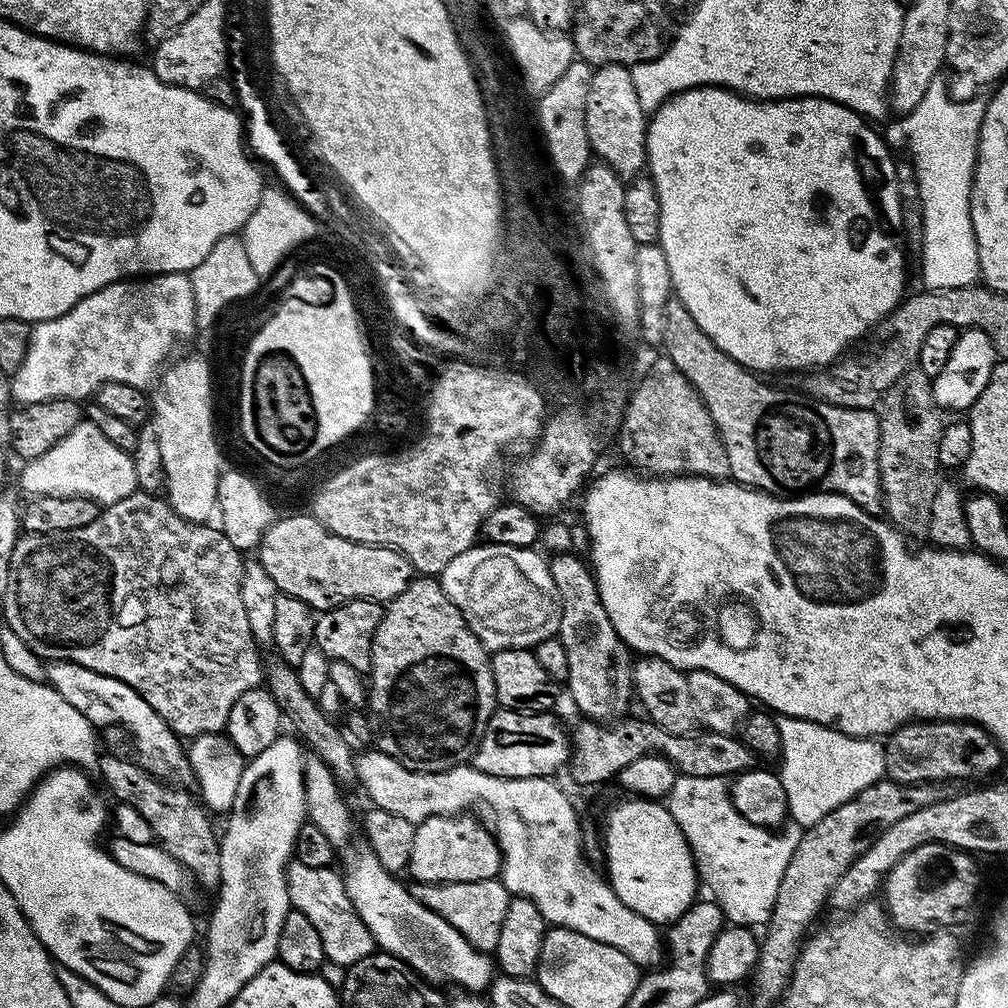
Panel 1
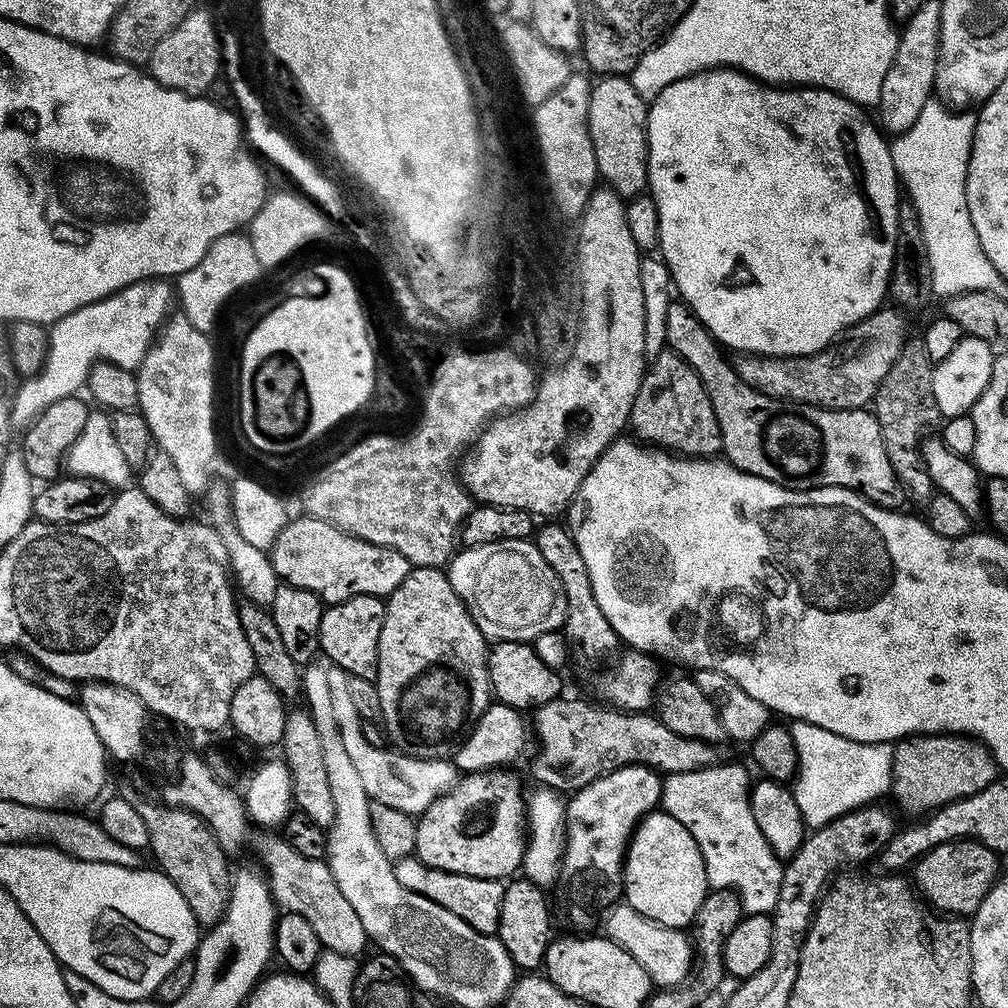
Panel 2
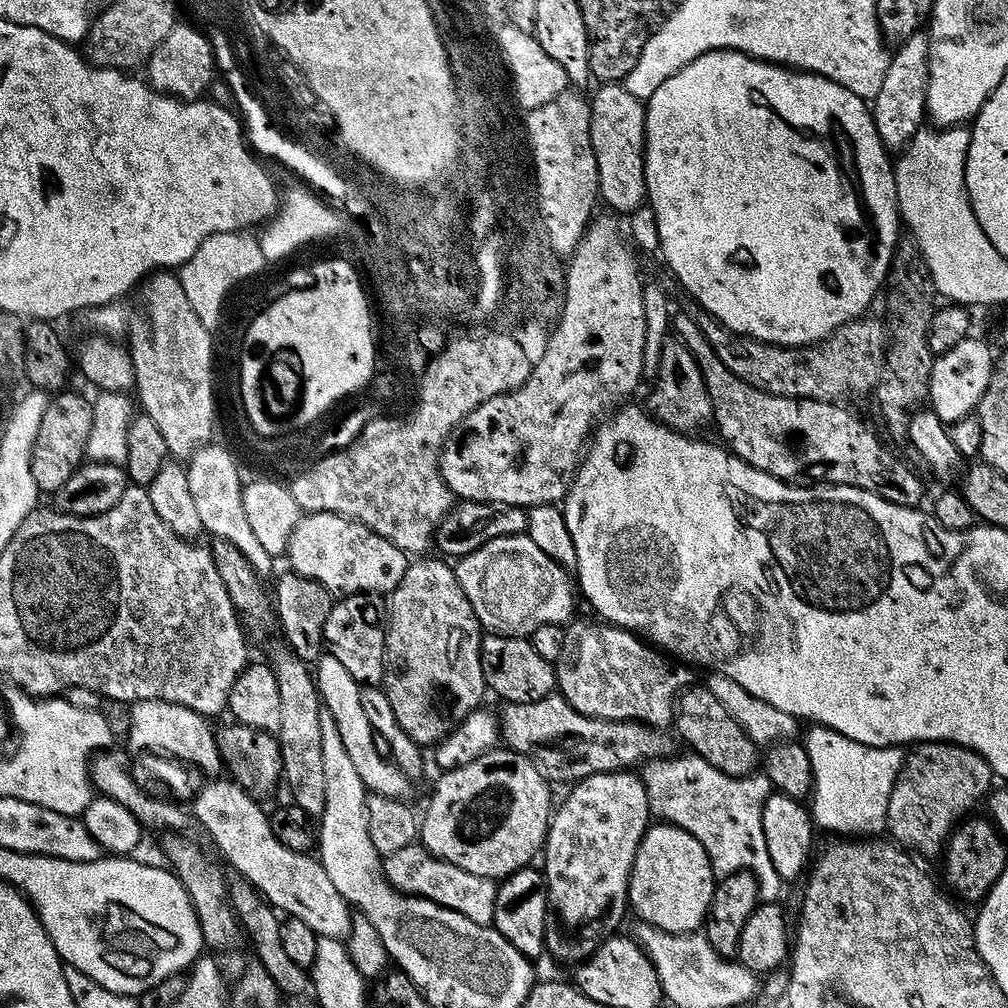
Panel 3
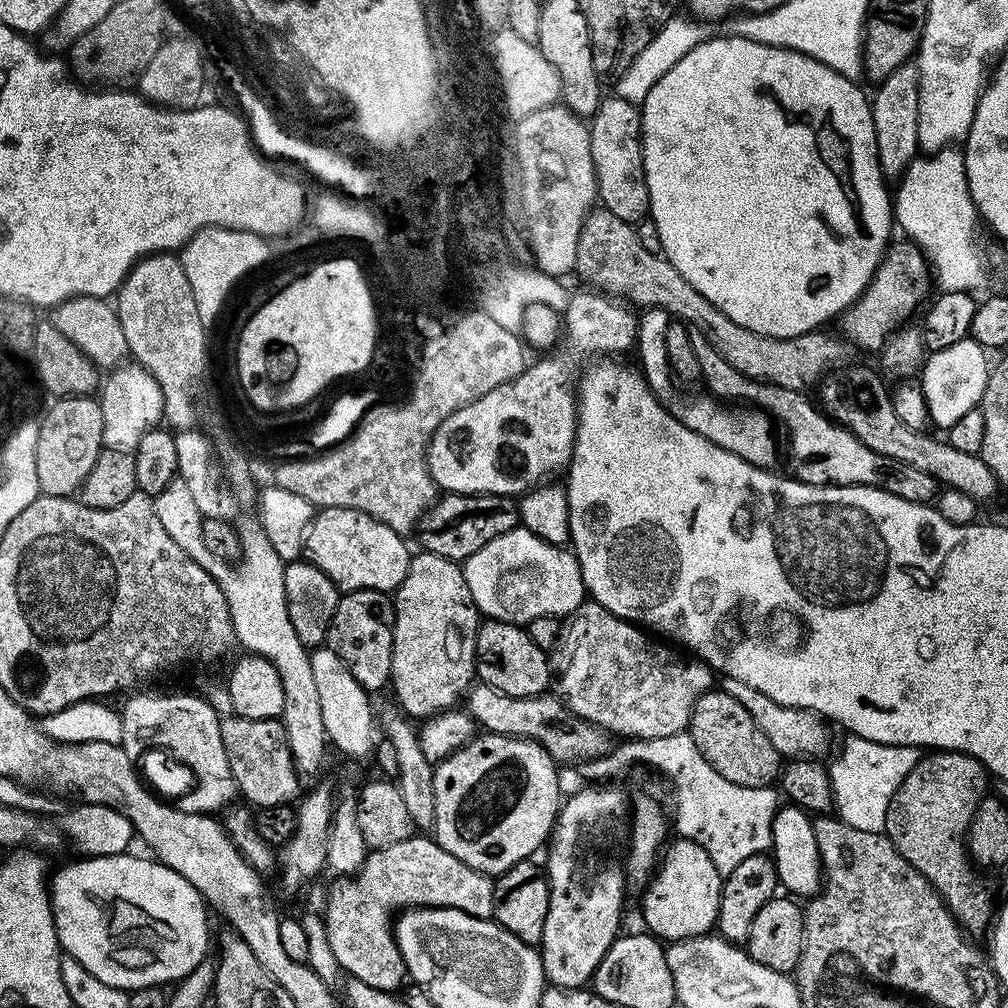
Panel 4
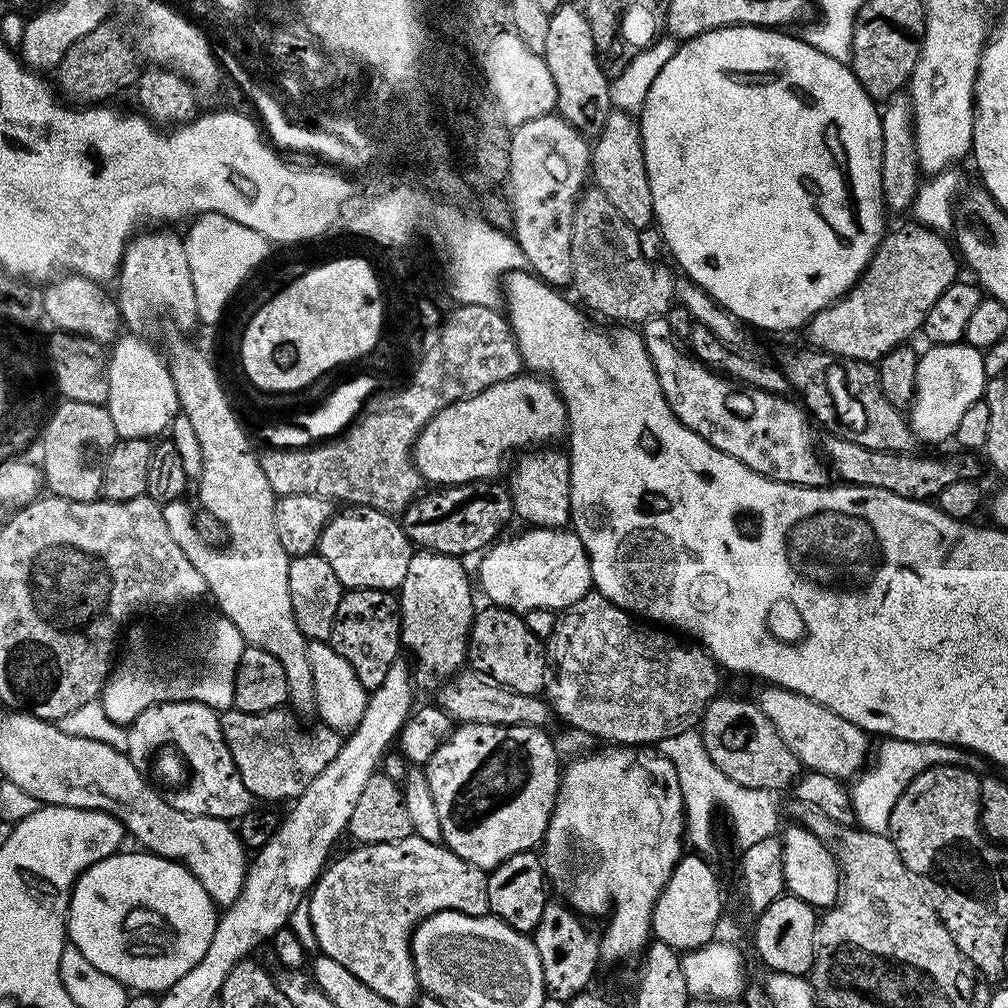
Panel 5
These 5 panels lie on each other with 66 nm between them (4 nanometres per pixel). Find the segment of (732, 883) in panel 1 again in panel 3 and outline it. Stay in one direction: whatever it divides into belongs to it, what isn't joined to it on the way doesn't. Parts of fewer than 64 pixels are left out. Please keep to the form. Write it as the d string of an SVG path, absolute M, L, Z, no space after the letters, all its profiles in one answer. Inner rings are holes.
M685 753L682 756L674 754L661 760L644 762L640 777L646 786L649 813L665 823L678 825L697 838L706 850L716 875L728 875L741 871L752 872L760 887L761 901L775 901L782 887L782 881L778 870L774 870L774 862L766 850L766 834L762 834L762 806L774 791L770 778L760 770L750 776L726 775L724 771L718 771L696 753Z

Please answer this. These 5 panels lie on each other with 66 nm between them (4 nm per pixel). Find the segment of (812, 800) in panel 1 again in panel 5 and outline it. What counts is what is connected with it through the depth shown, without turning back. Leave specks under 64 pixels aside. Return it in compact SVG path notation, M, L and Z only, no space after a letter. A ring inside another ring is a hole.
M883 739L876 758L871 764L853 781L849 796L851 798L852 809L855 812L856 824L866 829L870 833L886 834L889 828L890 814L893 812L894 803L901 796L902 791L909 785L910 781L925 772L928 768L933 768L936 765L958 765L962 769L970 769L971 772L981 773L982 766L985 767L983 757L977 755L976 752L970 751L968 748L959 748L954 744L944 743L928 743L928 742L910 742L909 740L900 739Z

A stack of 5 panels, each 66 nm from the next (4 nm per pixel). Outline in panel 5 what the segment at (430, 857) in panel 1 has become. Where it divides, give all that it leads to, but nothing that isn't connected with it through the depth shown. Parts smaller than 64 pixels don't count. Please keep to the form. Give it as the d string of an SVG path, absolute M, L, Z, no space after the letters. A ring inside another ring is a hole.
M460 724L453 727L426 765L445 848L476 868L491 870L514 854L533 851L543 841L562 779L560 756L546 733L544 728L535 728L533 724Z

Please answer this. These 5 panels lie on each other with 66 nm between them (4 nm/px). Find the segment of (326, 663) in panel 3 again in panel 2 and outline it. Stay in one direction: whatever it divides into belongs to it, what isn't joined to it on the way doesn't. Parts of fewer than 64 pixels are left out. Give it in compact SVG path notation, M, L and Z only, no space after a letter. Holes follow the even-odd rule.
M338 667L328 669L330 678L330 698L334 705L334 719L338 721L338 734L342 734L342 747L346 750L366 789L369 801L383 802L385 806L394 806L414 818L425 812L439 796L449 792L458 779L458 769L451 759L418 760L415 756L406 756L399 750L385 750L370 746L362 734L361 720L354 701L350 698L349 675Z

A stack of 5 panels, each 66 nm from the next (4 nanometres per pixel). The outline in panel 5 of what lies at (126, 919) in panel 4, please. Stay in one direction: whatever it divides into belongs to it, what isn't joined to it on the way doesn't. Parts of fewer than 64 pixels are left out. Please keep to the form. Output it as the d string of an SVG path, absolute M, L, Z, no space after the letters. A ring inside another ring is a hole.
M147 850L135 851L128 853L125 851L123 854L106 858L102 862L87 868L76 879L76 885L72 888L72 897L68 903L67 939L70 941L71 947L82 950L82 954L96 969L102 970L102 974L110 974L110 978L114 978L125 988L135 990L140 994L162 994L167 988L174 986L174 982L178 982L178 978L182 978L182 974L186 974L186 970L198 966L198 962L202 962L202 954L206 954L206 946L210 946L210 938L214 938L218 908L217 905L213 904L210 894L206 894L202 882L198 882L198 878L194 878L191 870L178 866L177 861L168 860L164 856L155 856L153 852Z

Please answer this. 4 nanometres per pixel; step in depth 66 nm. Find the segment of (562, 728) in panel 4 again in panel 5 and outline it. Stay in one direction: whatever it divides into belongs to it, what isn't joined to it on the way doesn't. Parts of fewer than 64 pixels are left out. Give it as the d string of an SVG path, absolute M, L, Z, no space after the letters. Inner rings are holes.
M471 666L461 668L445 680L439 685L436 694L434 700L438 707L453 722L460 724L533 724L535 728L544 728L547 720L554 716L543 695L531 696L518 690L510 690L510 686L502 686L498 678L490 678L490 674L482 674Z

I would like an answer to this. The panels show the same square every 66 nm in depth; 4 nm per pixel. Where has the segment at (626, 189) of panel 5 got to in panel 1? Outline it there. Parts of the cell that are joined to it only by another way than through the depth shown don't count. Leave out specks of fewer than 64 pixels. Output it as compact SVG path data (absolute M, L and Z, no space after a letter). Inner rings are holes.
M611 64L595 69L594 82L590 82L590 94L586 97L586 134L593 153L625 182L637 179L645 171L648 122L642 102L638 102L638 90L634 90L631 67Z

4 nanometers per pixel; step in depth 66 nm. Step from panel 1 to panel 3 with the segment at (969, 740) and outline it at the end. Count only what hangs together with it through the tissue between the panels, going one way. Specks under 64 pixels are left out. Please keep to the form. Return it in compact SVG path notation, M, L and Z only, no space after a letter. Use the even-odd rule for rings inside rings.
M925 740L915 745L905 755L890 794L887 835L905 850L939 857L957 825L980 799L981 803L989 795L992 780L991 766L974 750L942 740Z

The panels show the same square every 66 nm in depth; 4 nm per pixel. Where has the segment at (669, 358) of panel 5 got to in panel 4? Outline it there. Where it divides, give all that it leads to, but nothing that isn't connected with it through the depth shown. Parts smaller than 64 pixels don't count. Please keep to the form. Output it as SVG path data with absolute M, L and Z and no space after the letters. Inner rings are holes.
M649 308L639 317L636 329L635 355L640 355L639 367L644 374L644 381L652 388L656 399L672 413L682 426L702 434L714 446L722 446L722 450L730 450L730 454L738 454L746 462L759 468L775 469L776 464L776 432L772 429L774 420L764 409L755 406L729 406L711 394L691 396L688 392L679 392L675 388L672 367L666 358L666 326L669 314L661 308Z

